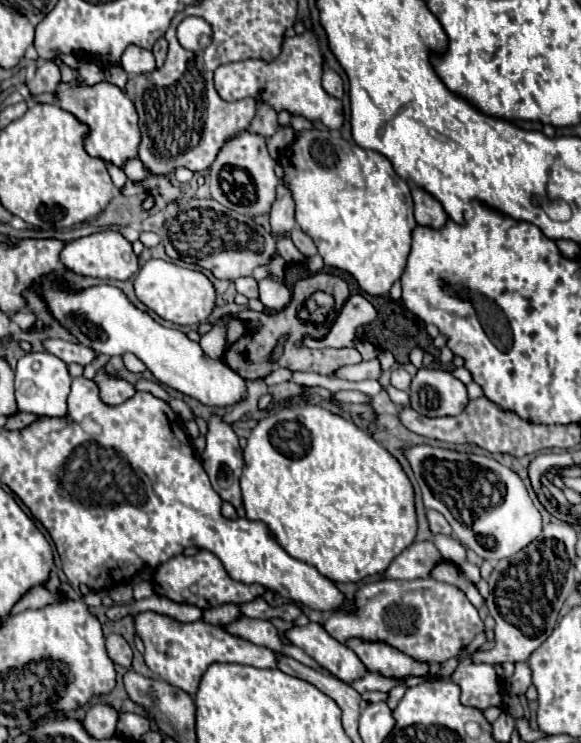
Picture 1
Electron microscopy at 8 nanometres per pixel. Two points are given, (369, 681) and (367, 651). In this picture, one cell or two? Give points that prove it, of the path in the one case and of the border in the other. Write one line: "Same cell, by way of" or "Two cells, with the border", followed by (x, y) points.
Two cells, with the border (368, 671), (374, 672), (375, 674), (380, 674), (385, 678), (396, 678), (397, 680), (406, 680), (410, 677), (424, 677)

